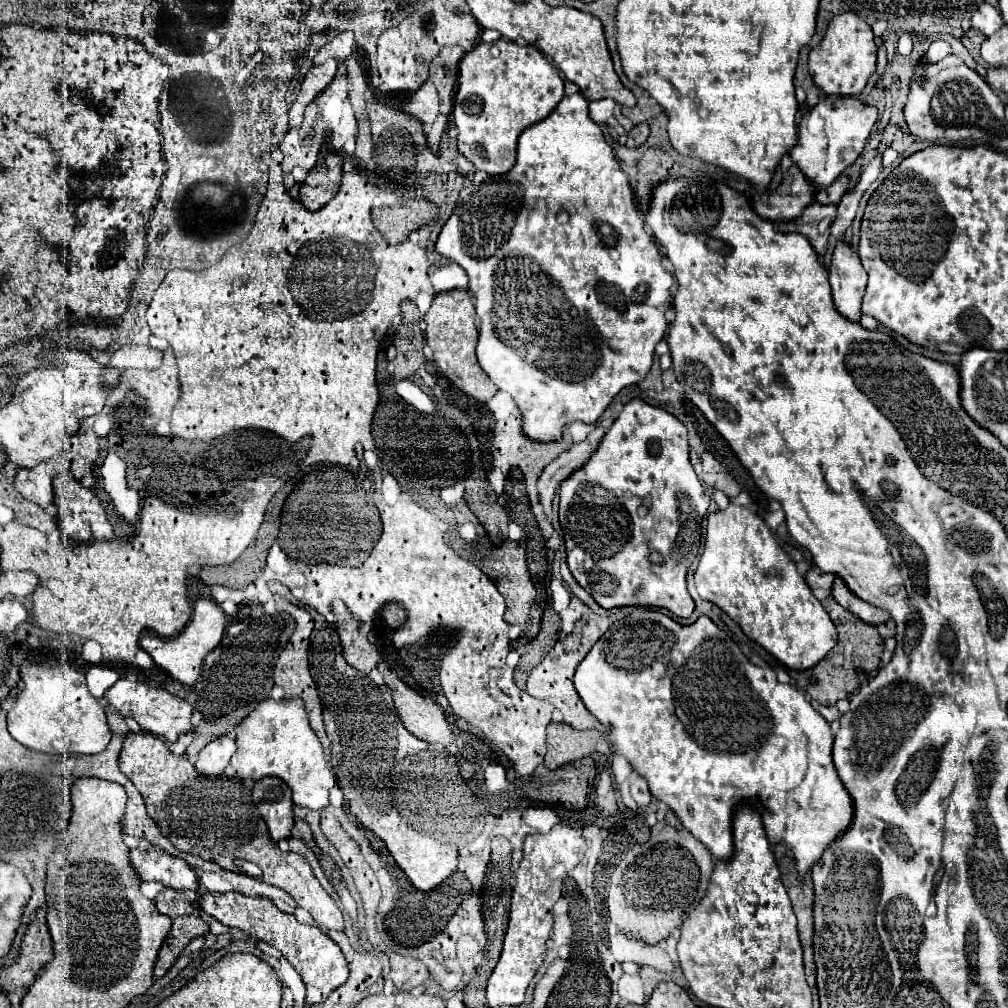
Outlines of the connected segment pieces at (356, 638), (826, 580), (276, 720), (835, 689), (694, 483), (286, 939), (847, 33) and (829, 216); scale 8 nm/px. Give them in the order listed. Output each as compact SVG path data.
M351 615L347 621L337 623L337 633L343 645L343 657L351 667L369 673L381 661L377 647L359 631L359 621Z
M811 567L809 573L805 575L805 579L807 579L811 589L831 589L831 583L833 583L835 575L833 573L823 573L817 567Z
M265 699L237 727L237 751L231 765L237 775L261 779L267 775L281 777L293 791L293 803L307 809L325 809L329 805L329 789L335 785L335 773L329 769L321 741L309 725L303 699Z
M833 597L825 599L823 607L829 611L831 621L837 625L839 643L813 669L803 671L803 683L805 683L805 693L811 699L817 699L821 705L835 705L839 699L849 699L853 695L853 691L861 687L863 675L867 681L869 673L877 671L879 655L883 651L883 639L879 637L879 633L873 625L867 625L861 619L857 619L851 611L845 611Z
M633 399L629 401L621 415L613 421L609 431L603 435L599 447L593 451L593 455L587 459L585 465L575 469L567 479L561 481L559 485L559 523L563 529L565 537L565 547L567 547L567 565L575 577L575 581L603 607L603 609L615 609L615 607L627 607L627 605L637 605L637 607L659 607L667 609L677 617L691 617L693 613L693 599L687 593L685 587L685 575L689 565L699 553L701 545L701 521L709 509L709 495L703 489L703 483L697 479L693 465L689 463L689 449L687 449L687 429L685 425L673 417L671 413L647 405L643 399Z
M205 893L197 901L199 909L215 917L219 923L229 927L239 927L247 935L253 935L271 947L279 949L283 957L297 969L297 973L303 977L307 985L307 1003L321 1003L327 999L327 995L343 985L349 977L347 961L341 953L341 949L327 937L319 927L303 925L293 915L283 913L277 909L277 905L269 899L261 897L249 897L241 893Z
M853 13L835 15L825 31L823 41L809 53L809 73L813 81L827 93L835 97L859 95L867 79L875 73L877 65L877 45L871 27Z
M813 201L801 213L801 217L791 221L789 225L793 225L793 229L797 233L801 233L803 237L809 239L809 243L817 255L825 255L827 241L831 235L831 223L835 221L835 213L837 213L837 205L833 205L833 203L821 205L817 201Z

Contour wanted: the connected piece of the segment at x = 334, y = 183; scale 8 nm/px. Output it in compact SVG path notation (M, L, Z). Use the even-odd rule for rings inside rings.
M327 153L323 161L309 171L307 179L301 183L299 189L299 199L305 209L309 211L321 209L339 191L341 167L343 155Z

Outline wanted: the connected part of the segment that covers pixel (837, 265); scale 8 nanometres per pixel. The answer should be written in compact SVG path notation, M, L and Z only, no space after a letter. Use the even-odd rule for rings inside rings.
M845 239L837 241L835 245L833 261L829 267L829 283L837 311L849 321L859 321L867 275L861 267L857 251L853 251L851 243L847 243Z

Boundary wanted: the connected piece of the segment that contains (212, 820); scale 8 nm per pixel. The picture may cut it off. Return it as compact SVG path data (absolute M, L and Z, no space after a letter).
M131 731L125 737L119 755L119 769L141 793L147 815L179 851L197 857L201 855L205 861L215 861L227 871L233 871L235 857L253 861L265 873L265 883L287 891L321 927L337 931L343 929L341 909L321 887L307 859L291 851L283 853L277 843L269 839L269 829L251 799L251 789L243 785L243 779L229 777L225 773L219 777L197 775L185 755L171 753L163 739L157 739L147 731Z

